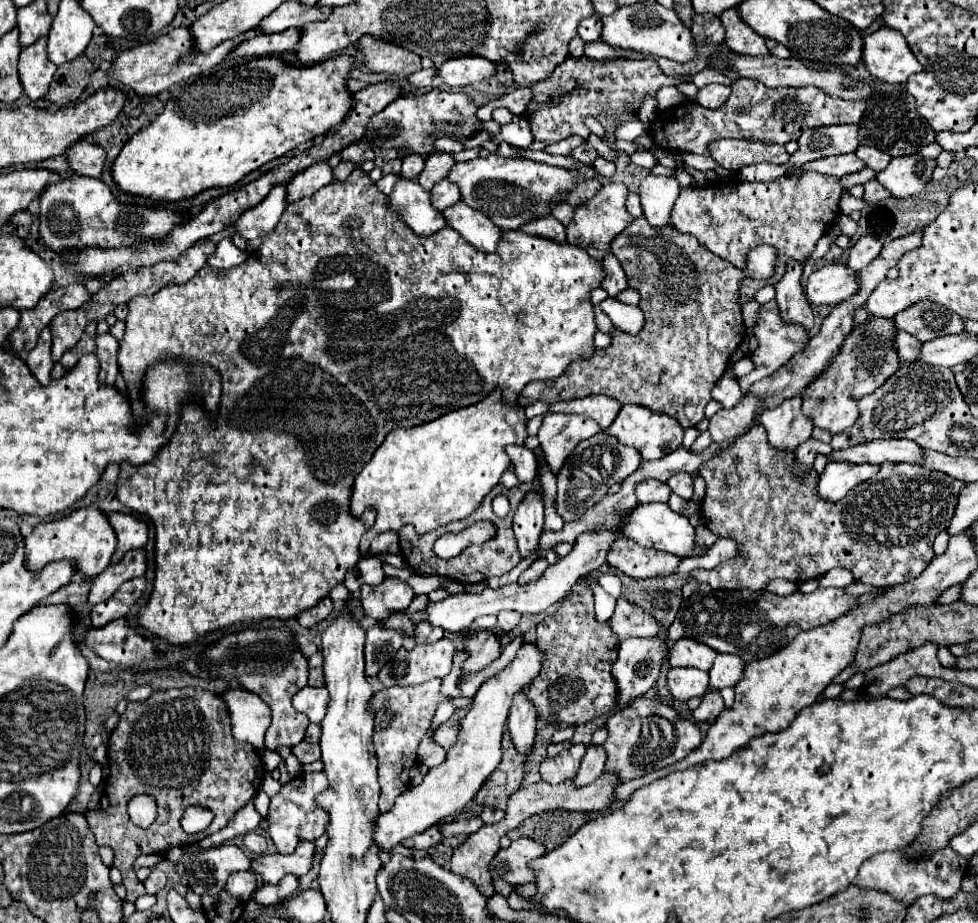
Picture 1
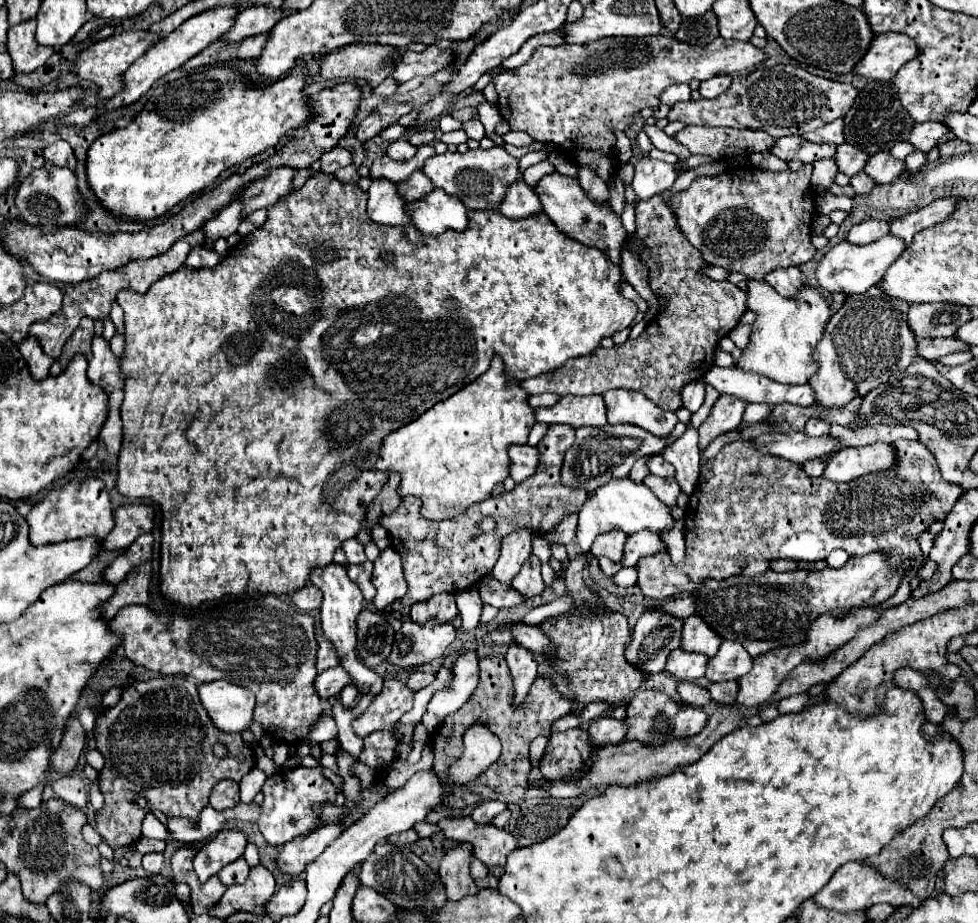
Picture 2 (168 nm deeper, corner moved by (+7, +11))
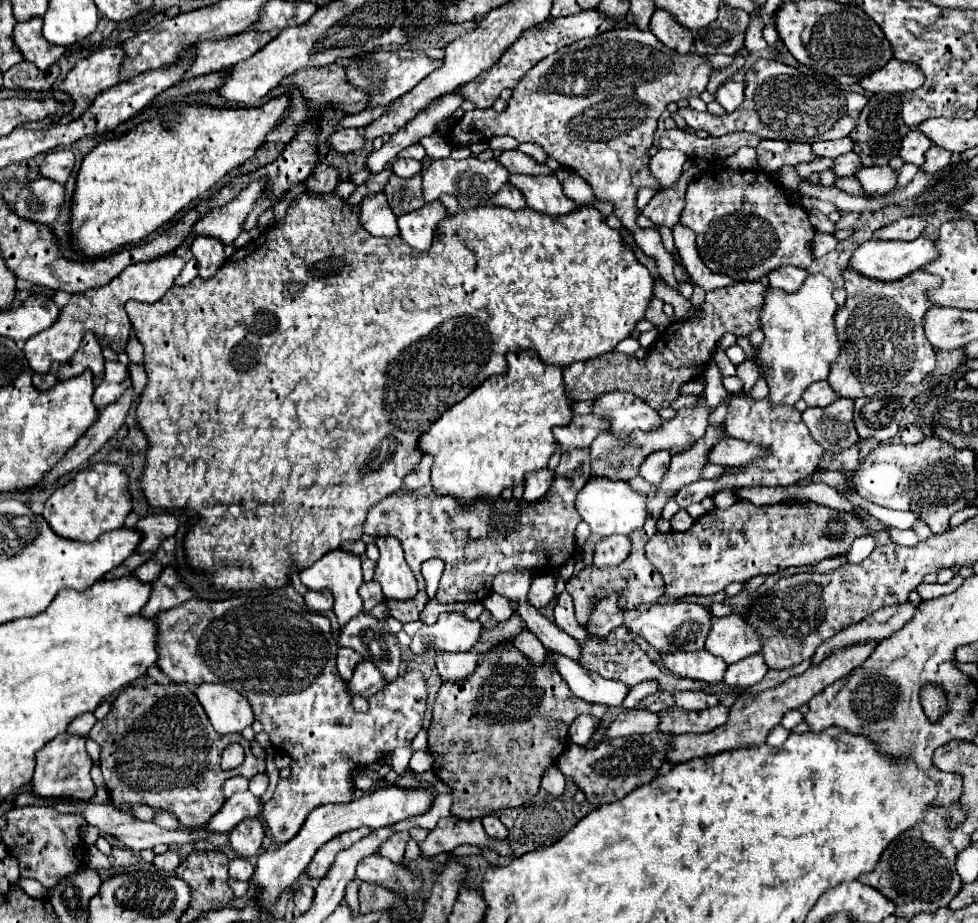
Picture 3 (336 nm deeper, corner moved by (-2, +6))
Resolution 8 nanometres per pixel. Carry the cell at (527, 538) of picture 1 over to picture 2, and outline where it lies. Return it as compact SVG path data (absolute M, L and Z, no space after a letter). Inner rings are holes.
M526 529L510 533L502 541L502 553L492 569L492 577L500 583L512 585L512 579L520 571L520 567L532 555L532 535Z

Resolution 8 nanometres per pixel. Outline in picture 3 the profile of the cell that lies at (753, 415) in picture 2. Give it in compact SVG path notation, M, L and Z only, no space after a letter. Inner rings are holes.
M811 274L797 294L787 294L771 286L765 290L765 302L761 306L761 328L765 332L765 340L759 346L755 362L759 366L759 376L769 386L771 404L775 406L795 404L809 384L817 380L825 380L829 376L831 364L837 360L837 354L839 354L839 342L837 342L835 324L833 324L835 312L837 312L837 304L833 300L833 284L823 274Z

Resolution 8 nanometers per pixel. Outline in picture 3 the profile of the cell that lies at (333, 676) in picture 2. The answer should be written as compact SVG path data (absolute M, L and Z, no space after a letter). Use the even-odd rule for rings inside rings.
M369 660L359 662L353 670L353 678L347 680L345 684L349 696L363 696L363 698L371 698L375 692L385 688L385 680L381 680L381 672L377 672L377 668L369 664Z

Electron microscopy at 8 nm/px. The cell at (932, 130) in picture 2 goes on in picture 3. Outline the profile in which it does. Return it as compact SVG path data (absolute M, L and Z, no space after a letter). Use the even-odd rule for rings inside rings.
M911 130L903 144L901 144L901 152L899 156L905 160L905 162L911 162L915 166L923 166L925 164L925 152L933 146L933 142L921 132L921 130Z

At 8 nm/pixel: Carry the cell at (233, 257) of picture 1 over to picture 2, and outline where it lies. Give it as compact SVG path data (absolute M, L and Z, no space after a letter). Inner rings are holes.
M194 247L194 249L188 253L188 257L186 257L186 261L184 261L182 267L188 267L188 269L214 267L216 263L220 263L220 259L222 259L222 255L218 255L216 251L208 249L208 247Z

